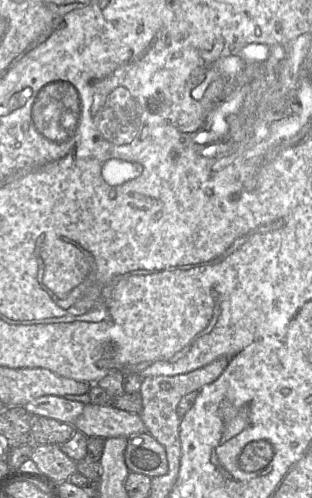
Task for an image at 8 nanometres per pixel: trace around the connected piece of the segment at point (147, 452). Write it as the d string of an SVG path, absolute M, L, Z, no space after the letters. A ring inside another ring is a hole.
M147 431L127 438L124 460L130 472L150 478L163 475L168 470L164 446Z

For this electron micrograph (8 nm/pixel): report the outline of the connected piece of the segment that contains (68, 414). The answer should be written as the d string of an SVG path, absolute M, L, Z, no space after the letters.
M45 395L28 402L24 408L30 414L73 424L83 412L84 406L82 402L68 399L65 396Z

